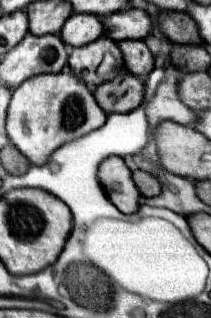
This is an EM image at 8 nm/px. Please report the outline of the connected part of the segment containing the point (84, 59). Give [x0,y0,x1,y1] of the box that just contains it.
[69,35,121,85]

